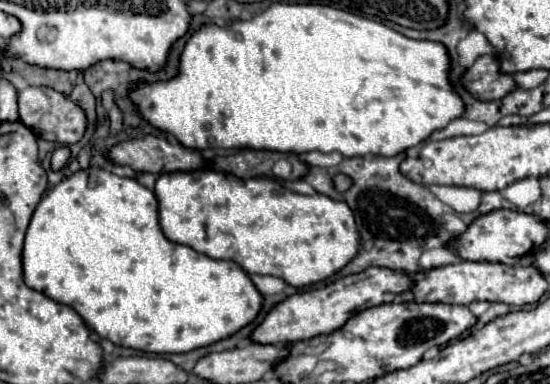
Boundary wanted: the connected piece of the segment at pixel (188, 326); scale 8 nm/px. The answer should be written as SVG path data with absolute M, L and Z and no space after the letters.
M101 169L101 183L93 189L87 187L87 173L79 171L71 177L67 177L65 181L61 181L51 193L47 193L41 199L41 203L37 205L37 209L33 213L33 219L31 219L31 225L27 229L27 237L25 237L23 273L25 273L25 283L31 289L45 293L47 297L51 297L57 303L73 307L83 317L87 327L93 329L99 337L109 339L115 345L131 347L131 349L147 351L147 353L187 353L187 351L193 351L199 347L207 347L211 343L217 343L221 339L235 335L239 329L249 325L259 315L259 311L263 307L263 295L257 291L251 277L235 261L217 261L217 259L211 259L203 253L197 253L195 249L191 249L187 245L171 243L159 227L159 201L155 199L155 193L149 191L147 187L143 187L141 183L137 183L135 179L117 177L117 175L107 173L103 169Z

